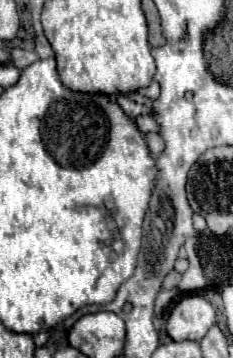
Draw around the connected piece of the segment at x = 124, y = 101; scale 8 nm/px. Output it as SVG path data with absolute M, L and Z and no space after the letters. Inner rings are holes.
M119 94L115 100L119 102L119 106L121 106L121 108L131 116L131 118L137 118L137 116L141 116L141 114L153 114L153 108L151 108L151 106L137 104L137 102L133 102L129 96Z

